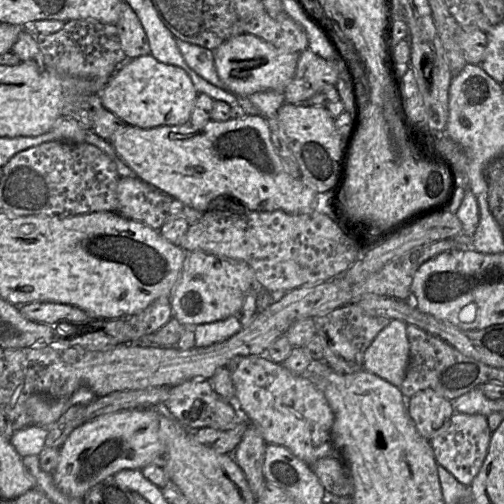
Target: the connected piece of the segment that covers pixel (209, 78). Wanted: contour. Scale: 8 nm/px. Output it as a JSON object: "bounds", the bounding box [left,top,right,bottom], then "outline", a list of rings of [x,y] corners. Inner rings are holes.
{"bounds":[177,39,229,91],"outline":[[[177,39],[177,46],[185,62],[193,71],[212,85],[229,91],[217,74],[212,51],[179,39]]]}

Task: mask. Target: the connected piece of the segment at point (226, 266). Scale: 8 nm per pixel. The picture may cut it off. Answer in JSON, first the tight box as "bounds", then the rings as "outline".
{"bounds":[170,251,256,327],"outline":[[[202,251],[187,252],[180,279],[170,296],[172,318],[186,327],[224,320],[237,315],[246,295],[256,288],[254,271],[245,262]]]}

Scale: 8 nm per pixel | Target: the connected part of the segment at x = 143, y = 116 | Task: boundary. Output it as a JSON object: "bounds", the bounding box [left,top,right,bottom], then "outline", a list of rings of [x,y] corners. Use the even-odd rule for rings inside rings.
{"bounds":[100,55,198,129],"outline":[[[144,55],[122,64],[102,89],[100,96],[104,108],[127,124],[151,129],[189,123],[198,92],[182,68],[159,62],[152,55]]]}

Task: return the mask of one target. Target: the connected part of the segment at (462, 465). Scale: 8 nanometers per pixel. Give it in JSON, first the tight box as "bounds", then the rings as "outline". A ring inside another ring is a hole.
{"bounds":[429,412,491,487],"outline":[[[454,412],[429,441],[437,464],[450,472],[461,484],[469,487],[485,459],[491,433],[487,416]]]}

